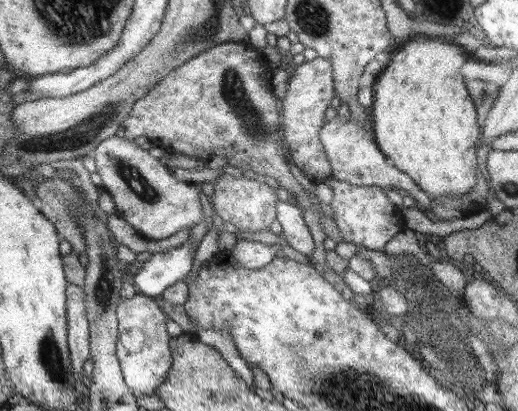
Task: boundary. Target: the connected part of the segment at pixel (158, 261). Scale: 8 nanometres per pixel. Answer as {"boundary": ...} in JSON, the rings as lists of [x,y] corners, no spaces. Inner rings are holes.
{"boundary":[[[188,240],[177,249],[165,253],[155,253],[149,260],[138,264],[136,276],[131,276],[131,283],[137,293],[156,298],[167,287],[185,281],[192,267],[191,243]]]}

